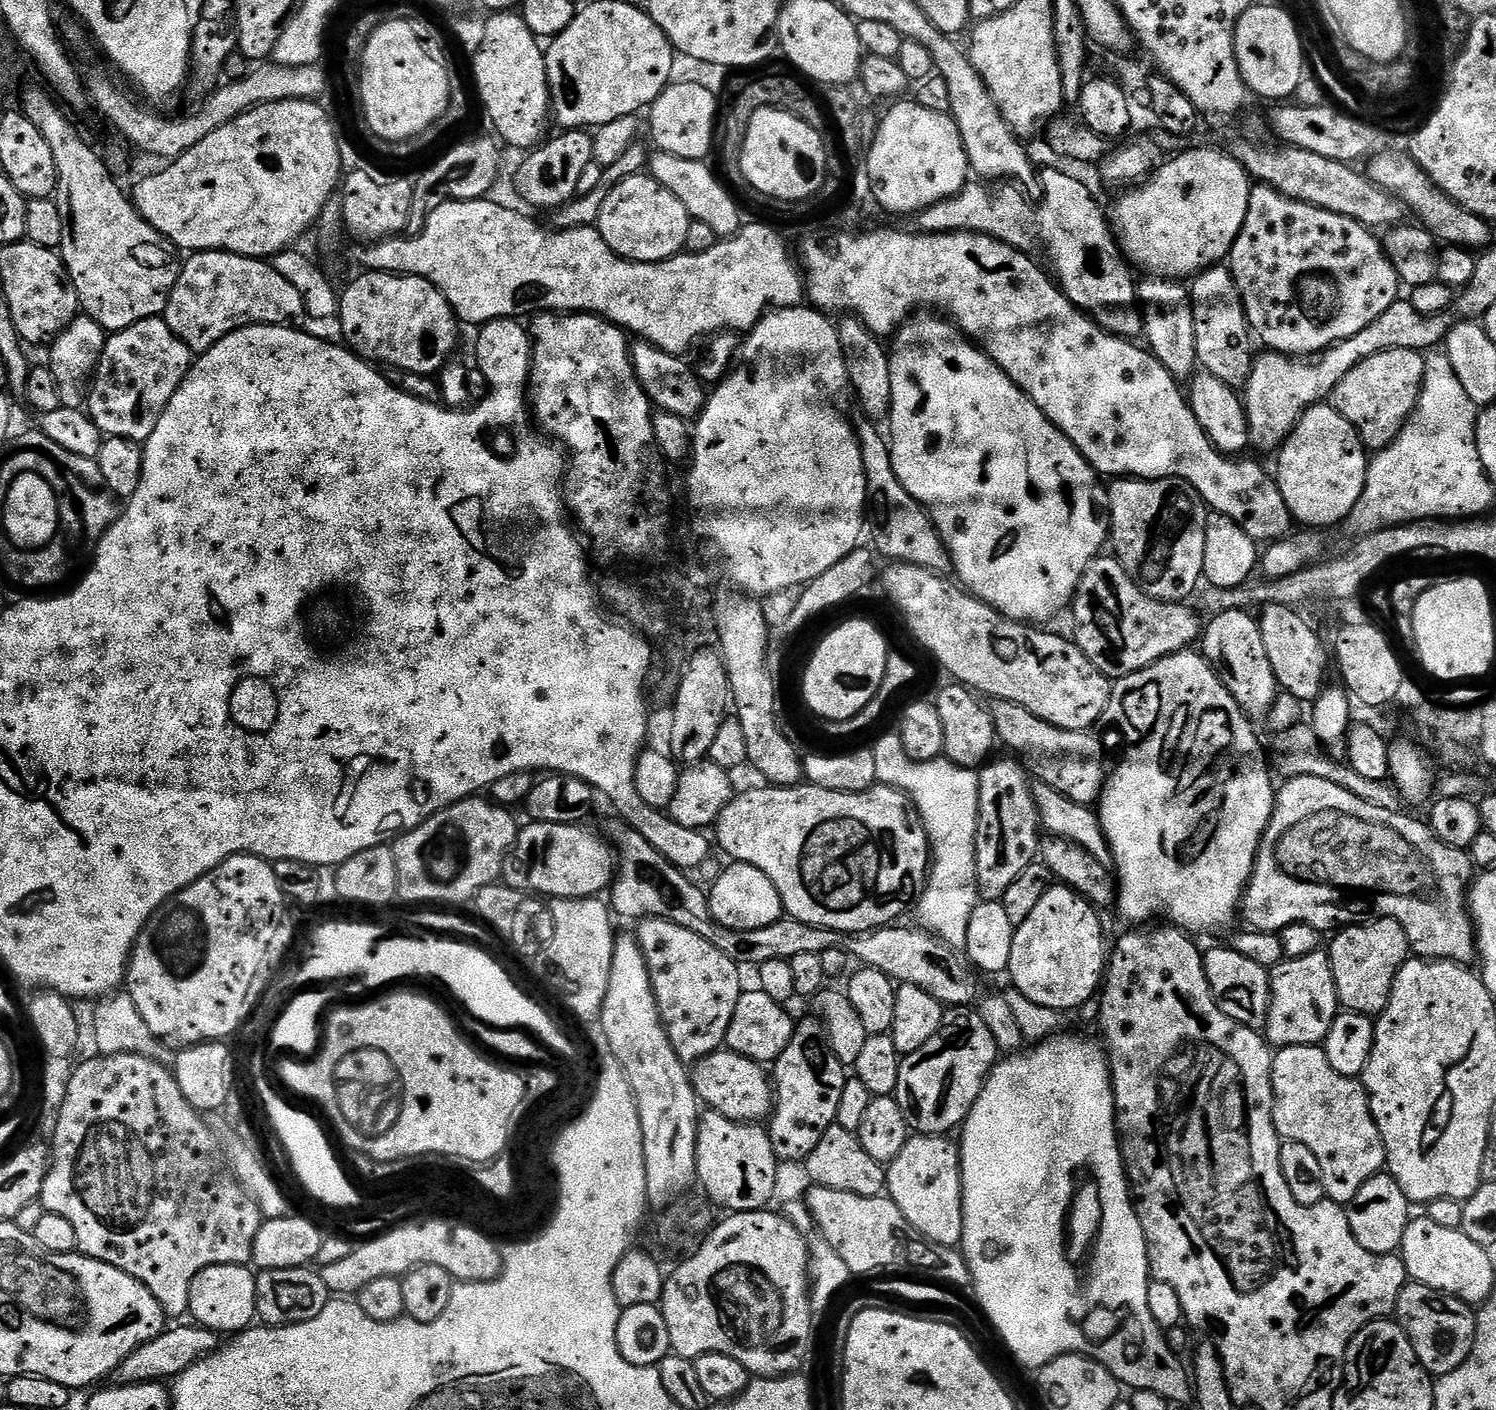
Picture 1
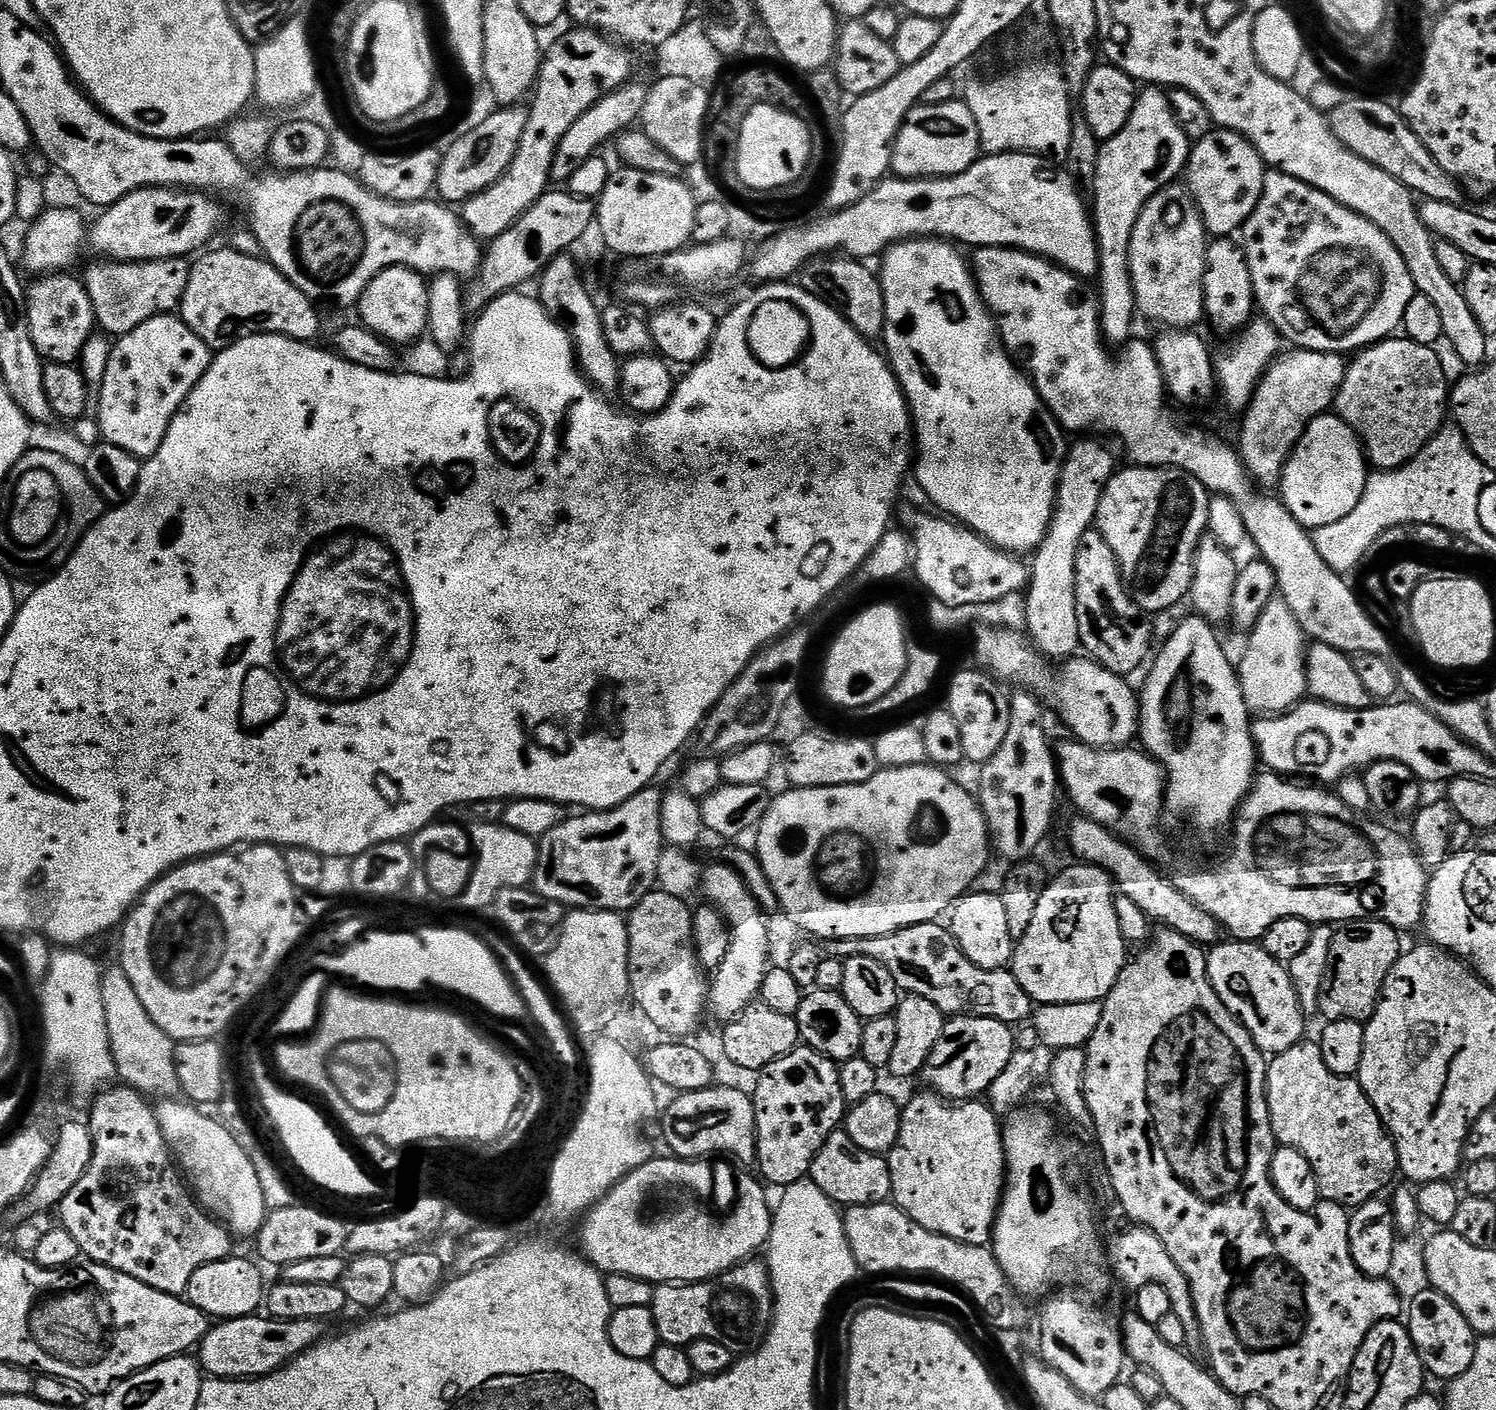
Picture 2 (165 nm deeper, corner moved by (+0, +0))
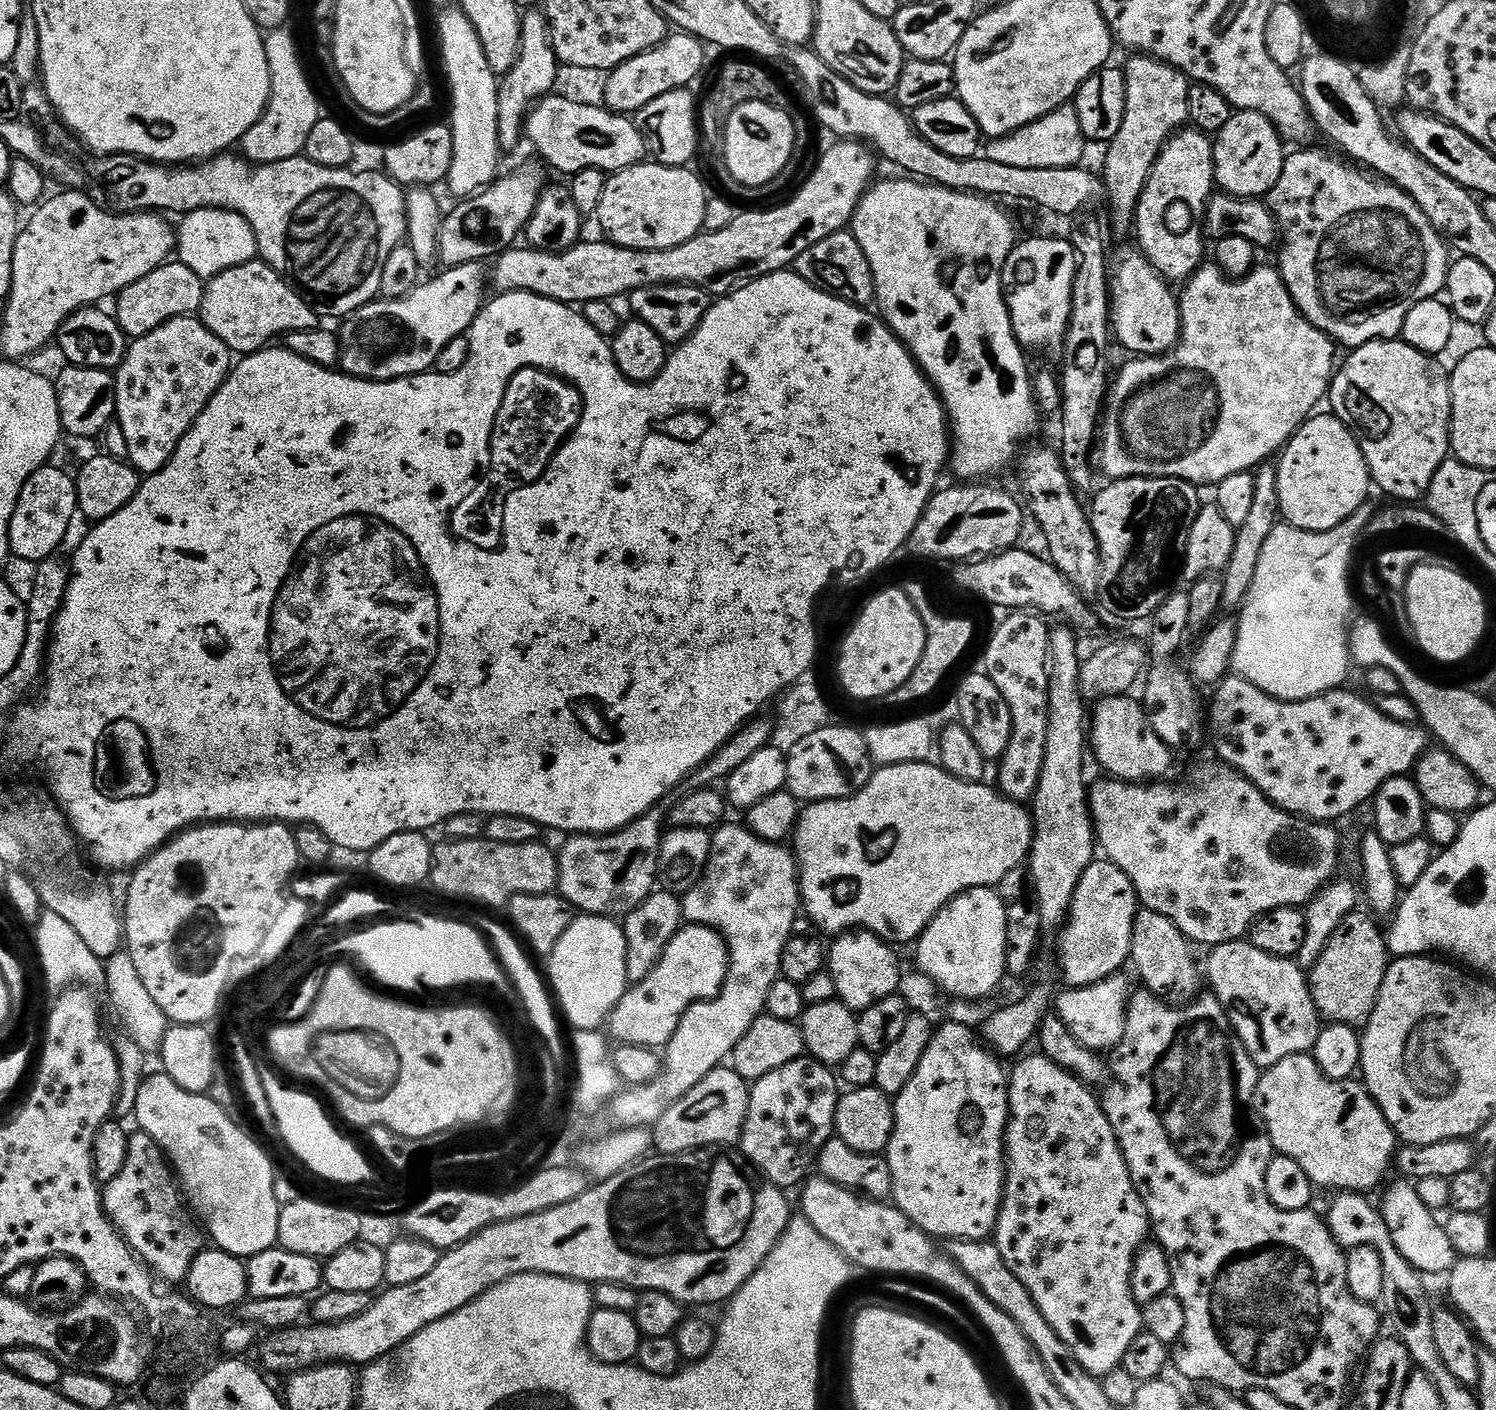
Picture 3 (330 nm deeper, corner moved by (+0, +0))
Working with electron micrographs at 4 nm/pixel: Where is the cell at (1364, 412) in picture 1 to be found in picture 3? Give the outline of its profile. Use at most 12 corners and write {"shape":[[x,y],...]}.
{"shape":[[1402,338],[1343,357],[1326,397],[1371,483],[1427,497],[1452,381]]}

